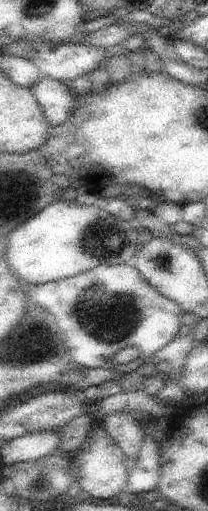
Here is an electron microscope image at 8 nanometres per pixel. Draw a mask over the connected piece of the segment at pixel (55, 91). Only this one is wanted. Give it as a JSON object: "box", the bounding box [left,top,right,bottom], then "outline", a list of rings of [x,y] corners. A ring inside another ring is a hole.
{"box":[32,76,76,127],"outline":[[[42,76],[32,90],[50,127],[69,121],[69,117],[74,113],[76,102],[75,93],[70,85],[53,77]]]}

